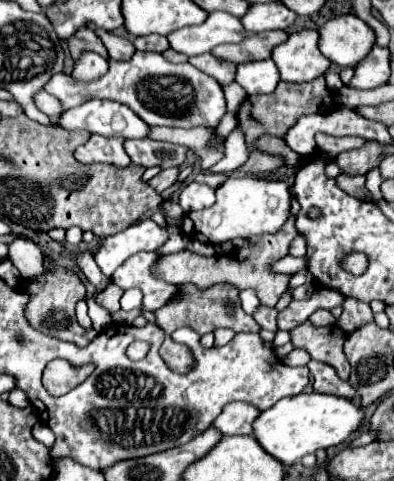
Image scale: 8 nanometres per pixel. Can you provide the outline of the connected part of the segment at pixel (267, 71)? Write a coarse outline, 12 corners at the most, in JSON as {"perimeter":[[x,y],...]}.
{"perimeter":[[271,59],[237,65],[247,95],[271,93],[279,71]]}

